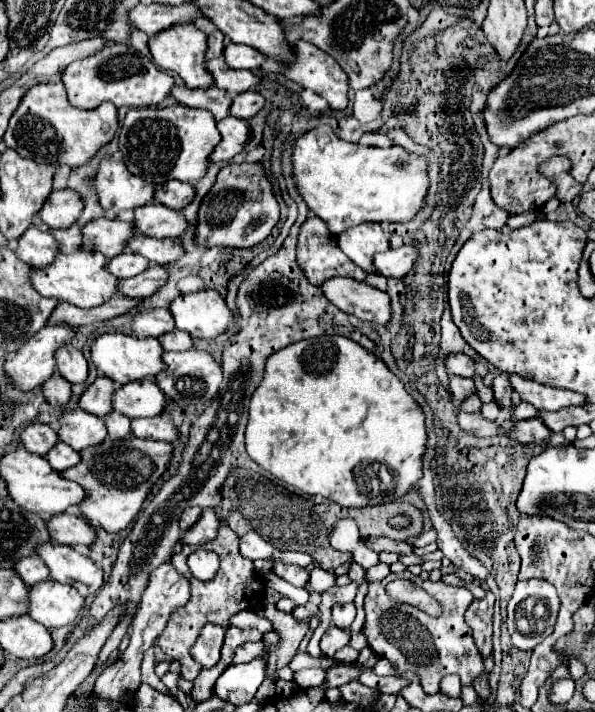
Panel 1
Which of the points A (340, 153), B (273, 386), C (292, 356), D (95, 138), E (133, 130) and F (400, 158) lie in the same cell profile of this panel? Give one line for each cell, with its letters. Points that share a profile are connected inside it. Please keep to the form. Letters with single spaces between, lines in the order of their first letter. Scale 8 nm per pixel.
A F
B C
D
E

